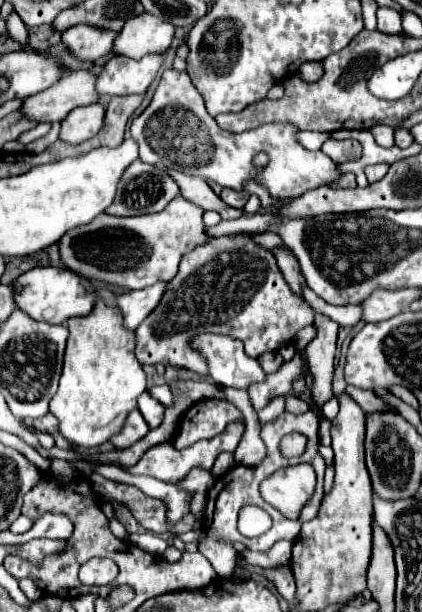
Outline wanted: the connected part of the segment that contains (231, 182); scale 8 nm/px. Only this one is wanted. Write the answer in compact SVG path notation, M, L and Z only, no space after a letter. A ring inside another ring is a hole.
M174 69L162 73L152 103L132 121L130 131L138 143L140 159L144 163L182 171L186 175L198 175L202 179L212 179L220 187L234 191L240 191L246 179L258 179L258 183L262 183L270 195L278 199L294 199L304 191L336 183L342 177L338 165L328 155L322 151L306 151L296 141L296 127L292 125L270 123L244 133L230 133L220 129L214 117L210 117L206 111L204 99L192 85L190 77ZM260 151L270 155L270 163L262 173L256 173L252 157Z

